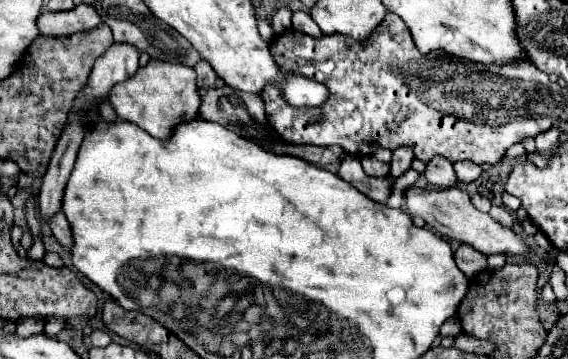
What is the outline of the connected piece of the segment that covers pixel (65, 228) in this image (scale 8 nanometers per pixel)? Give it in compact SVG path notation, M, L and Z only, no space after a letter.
M59 212L53 220L51 220L51 232L53 236L59 240L59 244L69 252L73 248L73 236L71 236L71 226L69 226L69 220L65 218L63 212Z

